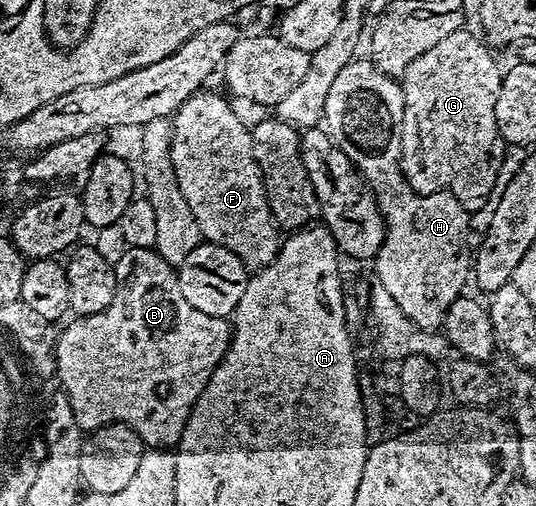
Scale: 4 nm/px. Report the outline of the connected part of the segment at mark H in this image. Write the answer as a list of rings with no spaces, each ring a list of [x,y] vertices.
[[[353,60],[344,67],[336,75],[336,81],[332,83],[332,89],[328,89],[328,101],[324,105],[324,127],[331,139],[341,151],[349,157],[354,163],[355,169],[362,175],[363,181],[370,187],[374,199],[378,203],[378,208],[382,214],[382,219],[386,222],[386,240],[382,243],[381,250],[378,251],[376,258],[373,260],[372,266],[378,270],[376,280],[388,289],[388,294],[396,301],[396,305],[424,331],[437,332],[439,328],[446,322],[446,314],[448,309],[463,294],[462,291],[466,287],[466,279],[472,275],[472,247],[470,251],[470,219],[471,212],[467,211],[464,205],[460,205],[460,201],[453,199],[451,195],[417,195],[412,189],[412,185],[408,185],[408,181],[402,172],[402,122],[404,121],[404,93],[402,92],[402,84],[399,80],[391,78],[390,75],[380,73],[380,69],[374,66],[370,61]]]

